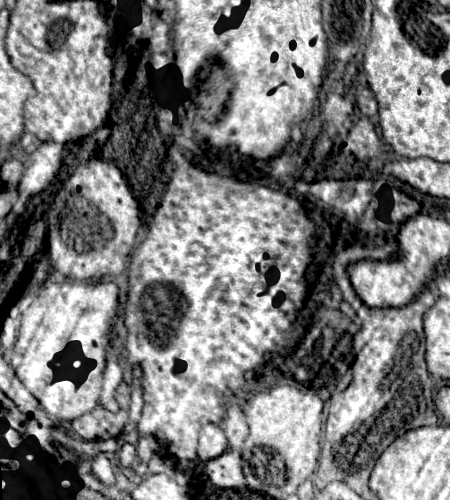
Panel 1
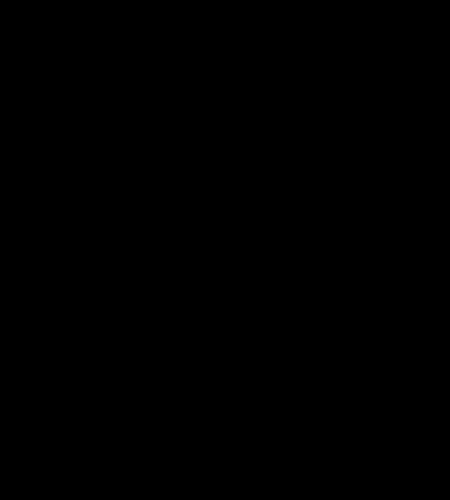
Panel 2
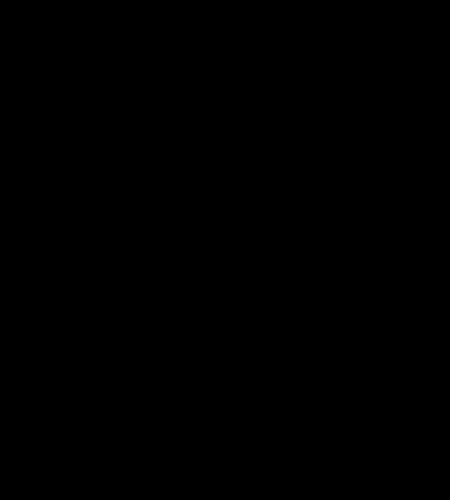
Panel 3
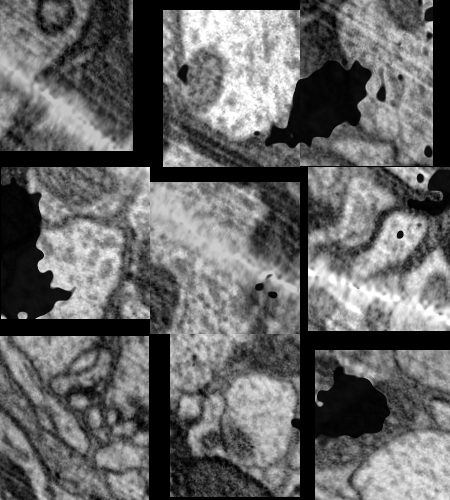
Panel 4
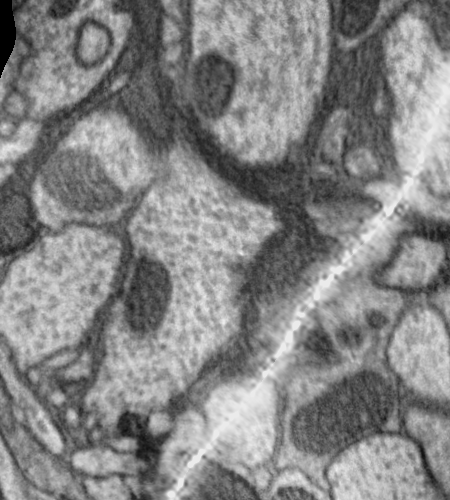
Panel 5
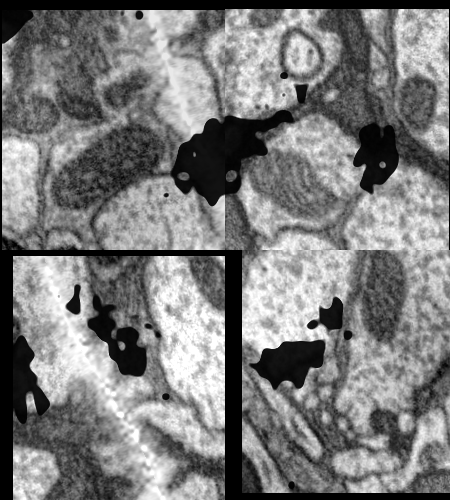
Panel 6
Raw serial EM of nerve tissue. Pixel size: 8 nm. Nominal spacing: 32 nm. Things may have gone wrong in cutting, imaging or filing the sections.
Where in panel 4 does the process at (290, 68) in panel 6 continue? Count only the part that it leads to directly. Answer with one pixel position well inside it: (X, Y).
(53, 12)

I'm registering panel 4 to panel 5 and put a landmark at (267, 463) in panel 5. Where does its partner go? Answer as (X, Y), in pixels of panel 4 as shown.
(281, 462)

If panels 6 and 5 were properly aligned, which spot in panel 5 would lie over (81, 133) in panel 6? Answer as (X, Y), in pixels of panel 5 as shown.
(315, 372)

